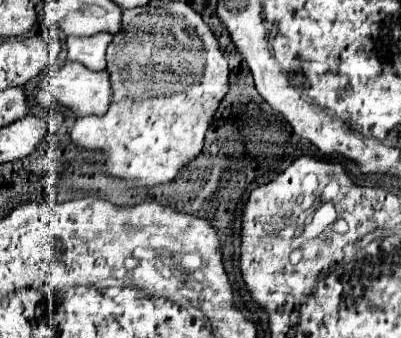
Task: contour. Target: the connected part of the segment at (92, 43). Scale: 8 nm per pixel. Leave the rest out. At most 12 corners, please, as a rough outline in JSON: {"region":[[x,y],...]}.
{"region":[[110,34],[66,38],[68,60],[106,68]]}

